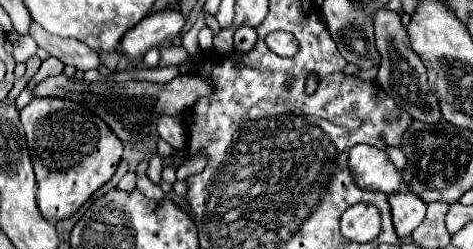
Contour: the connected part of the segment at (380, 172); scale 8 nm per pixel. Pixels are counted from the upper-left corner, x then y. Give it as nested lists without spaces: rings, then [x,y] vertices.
[[[358,144],[350,150],[350,172],[362,190],[384,192],[392,196],[402,190],[402,174],[390,162],[384,150]]]

